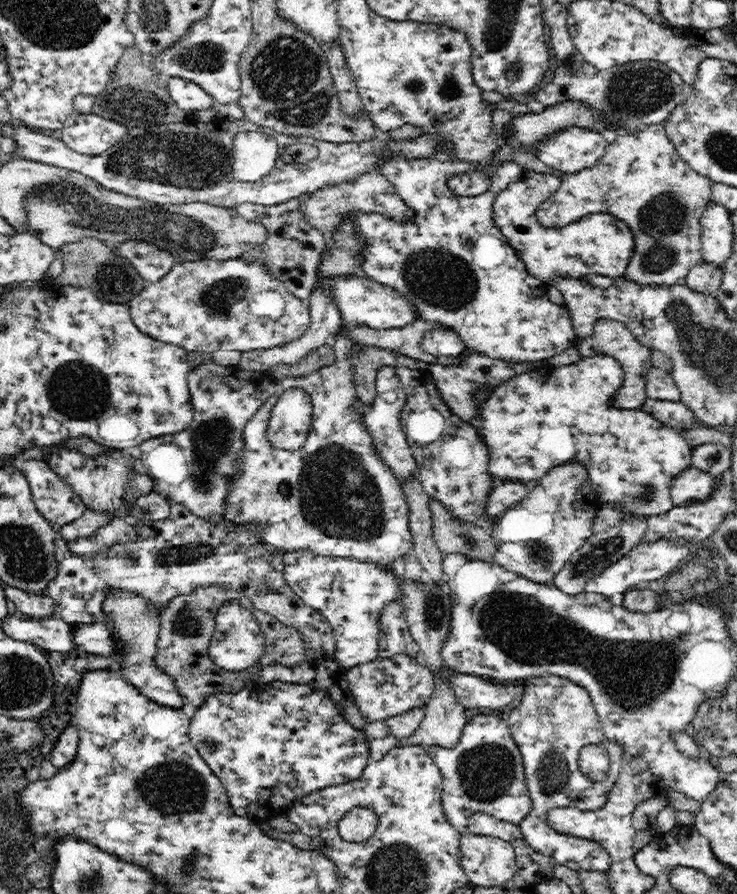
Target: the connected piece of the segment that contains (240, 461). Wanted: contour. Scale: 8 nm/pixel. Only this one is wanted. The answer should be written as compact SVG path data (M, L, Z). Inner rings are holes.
M338 336L338 340L332 341L335 350L335 363L332 366L321 368L316 374L306 375L298 378L283 378L276 381L276 388L272 396L264 402L264 404L248 418L248 422L244 424L242 430L241 448L236 450L236 456L232 458L233 474L229 476L228 494L224 498L224 518L237 525L253 528L256 536L262 537L268 544L277 546L279 549L287 553L309 550L321 557L332 557L340 560L352 560L362 562L366 565L376 565L379 567L400 567L404 558L413 555L415 550L415 538L411 531L411 507L407 501L407 495L403 491L403 487L393 473L376 457L376 451L372 448L372 437L368 434L368 429L360 424L360 419L356 417L356 413L352 412L352 404L356 402L356 392L354 387L352 367L346 360L348 356L348 348L352 342L349 342L342 336ZM288 388L302 388L311 396L313 403L313 419L311 429L302 448L297 452L286 452L282 449L277 449L268 443L268 427L271 417L272 407L282 393Z

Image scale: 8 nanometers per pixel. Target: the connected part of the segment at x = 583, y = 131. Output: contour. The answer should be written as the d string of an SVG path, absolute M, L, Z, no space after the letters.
M570 125L558 127L557 130L545 131L540 138L536 138L532 148L536 157L544 164L562 171L564 174L572 174L578 170L596 166L608 144L600 131L579 125Z

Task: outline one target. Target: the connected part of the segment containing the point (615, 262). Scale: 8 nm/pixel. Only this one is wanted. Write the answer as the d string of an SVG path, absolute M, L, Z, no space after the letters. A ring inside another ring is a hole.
M540 172L523 173L523 179L500 192L496 198L494 215L496 226L508 239L508 244L519 252L532 274L553 283L557 279L583 278L586 274L601 274L612 278L627 274L637 244L632 228L626 222L607 213L596 213L573 222L564 228L545 228L537 220L537 211L560 189L561 175Z

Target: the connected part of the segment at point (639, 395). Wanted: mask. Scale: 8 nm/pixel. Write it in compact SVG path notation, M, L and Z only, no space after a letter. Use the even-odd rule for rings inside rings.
M598 320L594 326L594 336L576 341L577 347L584 357L594 355L596 352L610 354L614 358L619 359L619 363L625 370L625 381L623 388L619 390L618 405L626 407L641 407L646 398L645 393L645 378L650 368L653 367L652 359L650 358L650 349L638 344L638 341L633 338L633 335L625 329L624 325L618 320Z

